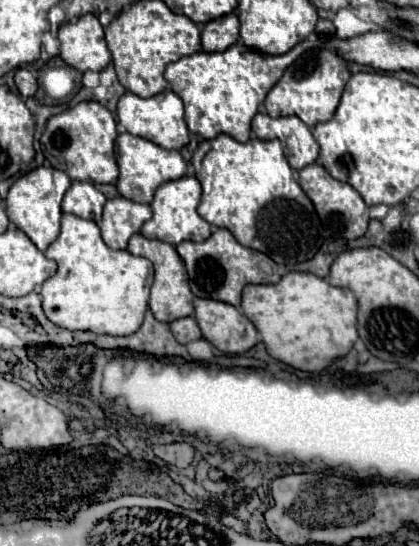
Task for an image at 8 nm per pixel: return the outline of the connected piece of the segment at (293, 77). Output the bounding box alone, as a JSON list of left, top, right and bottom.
[265,48,351,126]

